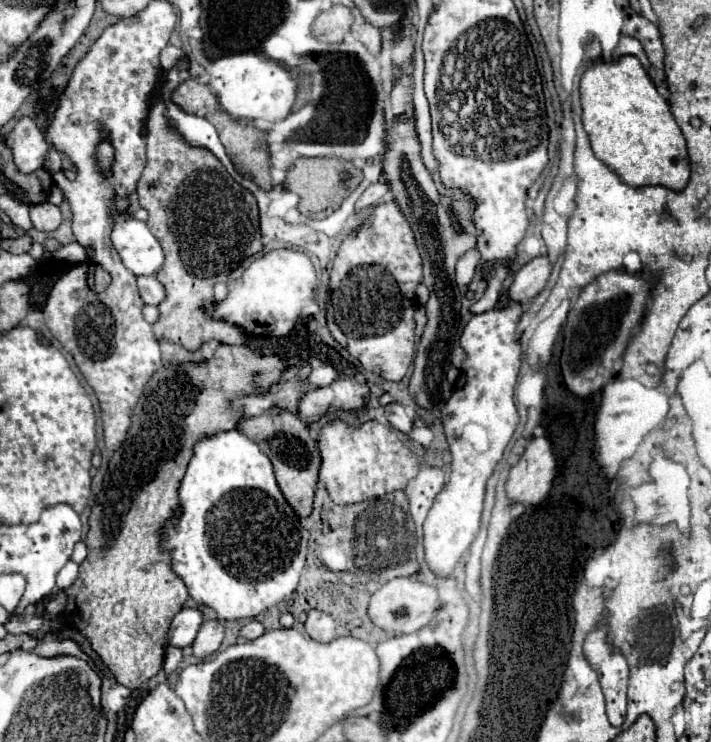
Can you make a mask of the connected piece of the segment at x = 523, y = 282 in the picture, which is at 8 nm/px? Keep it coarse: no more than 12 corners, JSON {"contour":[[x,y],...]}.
{"contour":[[532,259],[514,275],[508,297],[528,303],[544,289],[552,263]]}

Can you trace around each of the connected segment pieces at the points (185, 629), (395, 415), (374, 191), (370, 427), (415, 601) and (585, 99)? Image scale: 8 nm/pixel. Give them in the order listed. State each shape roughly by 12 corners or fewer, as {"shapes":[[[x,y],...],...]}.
{"shapes":[[[184,607],[168,629],[168,643],[190,645],[202,613]],[[400,403],[384,407],[390,425],[402,433],[410,433],[412,419]],[[374,183],[356,201],[356,211],[380,203],[388,195],[386,183]],[[378,421],[318,431],[338,505],[404,489],[416,455]],[[410,577],[372,595],[368,615],[386,633],[414,633],[440,607],[432,585]],[[634,55],[588,65],[594,155],[634,187],[690,179],[684,135]]]}

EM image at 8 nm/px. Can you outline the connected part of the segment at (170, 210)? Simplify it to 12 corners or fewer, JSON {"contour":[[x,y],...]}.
{"contour":[[150,109],[138,181],[164,249],[158,341],[244,331],[200,307],[262,251],[256,199]]}

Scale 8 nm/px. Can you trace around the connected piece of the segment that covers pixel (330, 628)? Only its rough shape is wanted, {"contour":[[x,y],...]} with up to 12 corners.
{"contour":[[318,609],[308,611],[306,633],[320,643],[336,639],[334,619]]}

